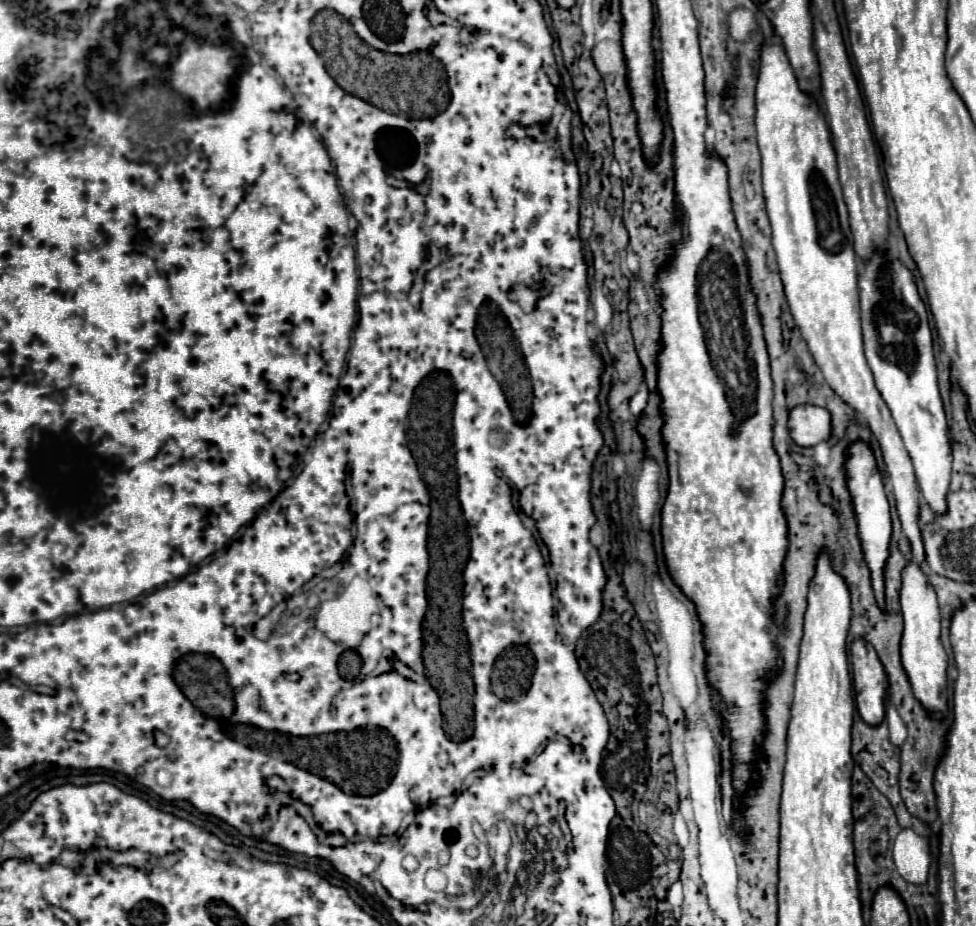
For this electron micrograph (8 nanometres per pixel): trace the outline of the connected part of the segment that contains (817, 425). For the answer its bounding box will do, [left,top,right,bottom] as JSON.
[788,405,830,447]

